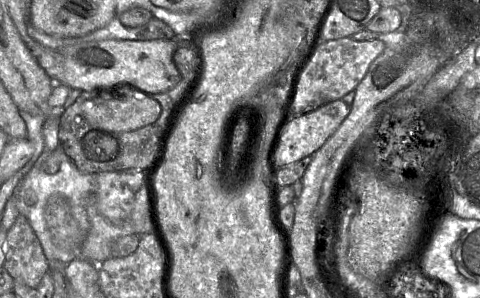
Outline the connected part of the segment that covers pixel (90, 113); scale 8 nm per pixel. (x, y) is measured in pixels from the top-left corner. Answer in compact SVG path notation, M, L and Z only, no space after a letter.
M96 97L83 104L83 117L93 126L113 132L129 132L154 123L161 114L156 100L138 97Z

